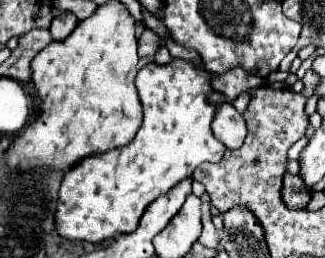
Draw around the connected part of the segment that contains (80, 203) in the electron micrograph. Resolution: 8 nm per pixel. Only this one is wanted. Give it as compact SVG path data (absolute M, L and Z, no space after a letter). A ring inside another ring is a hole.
M171 58L171 62L167 64L149 62L139 70L135 84L139 100L143 104L143 124L127 146L89 156L67 170L59 190L59 204L55 214L57 232L63 238L103 242L115 234L133 232L139 224L139 218L155 198L169 192L173 186L177 186L177 182L189 178L199 164L217 162L223 156L225 144L219 142L211 130L211 122L219 110L215 102L209 102L209 96L215 92L211 86L211 78L213 74L201 64L181 58Z

